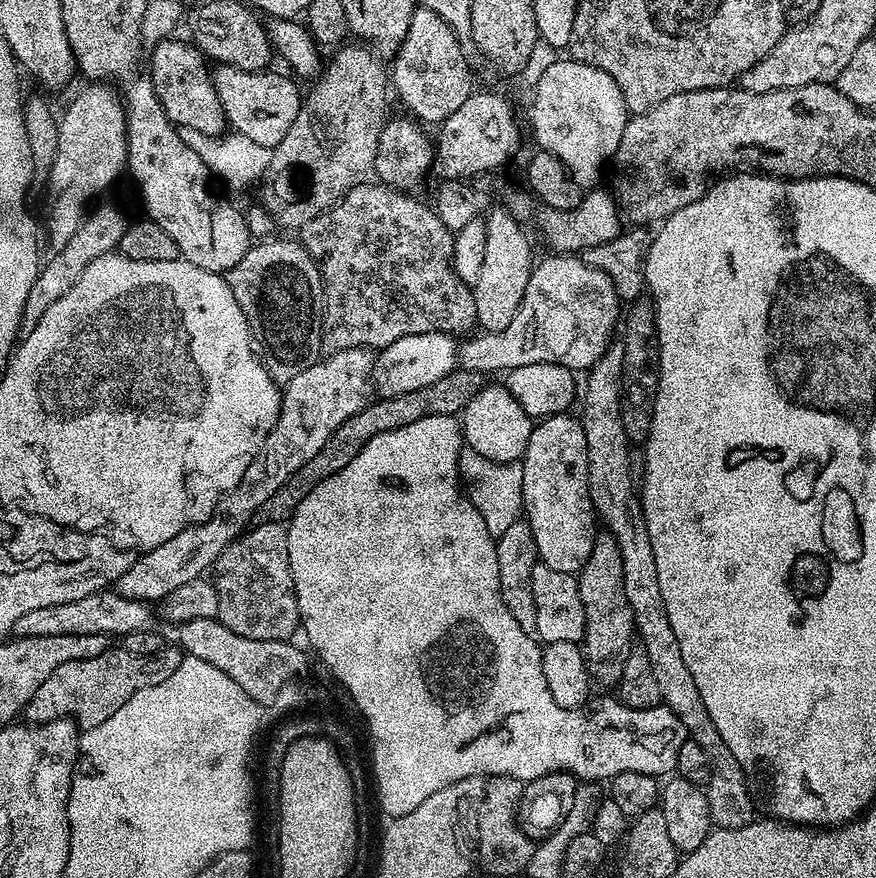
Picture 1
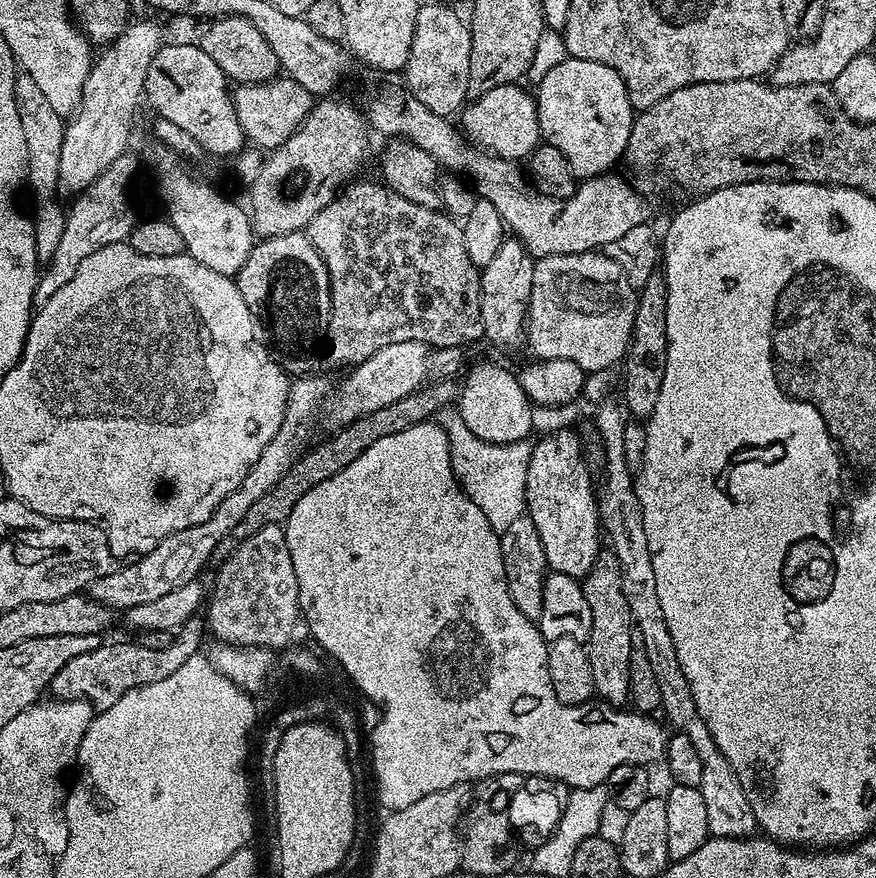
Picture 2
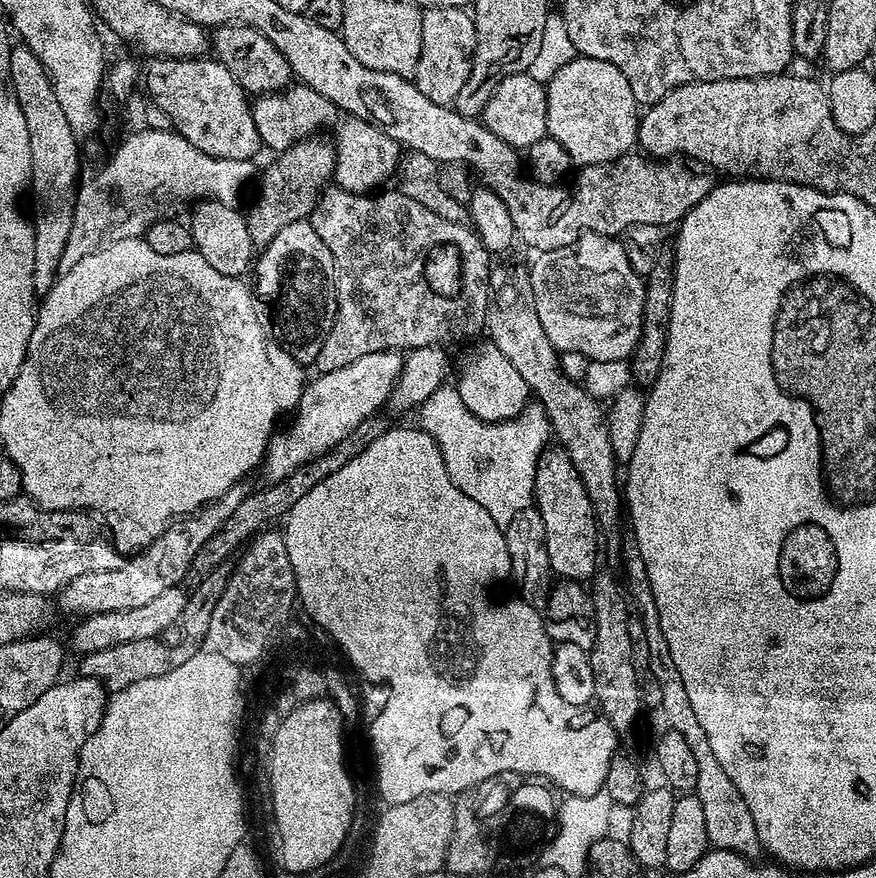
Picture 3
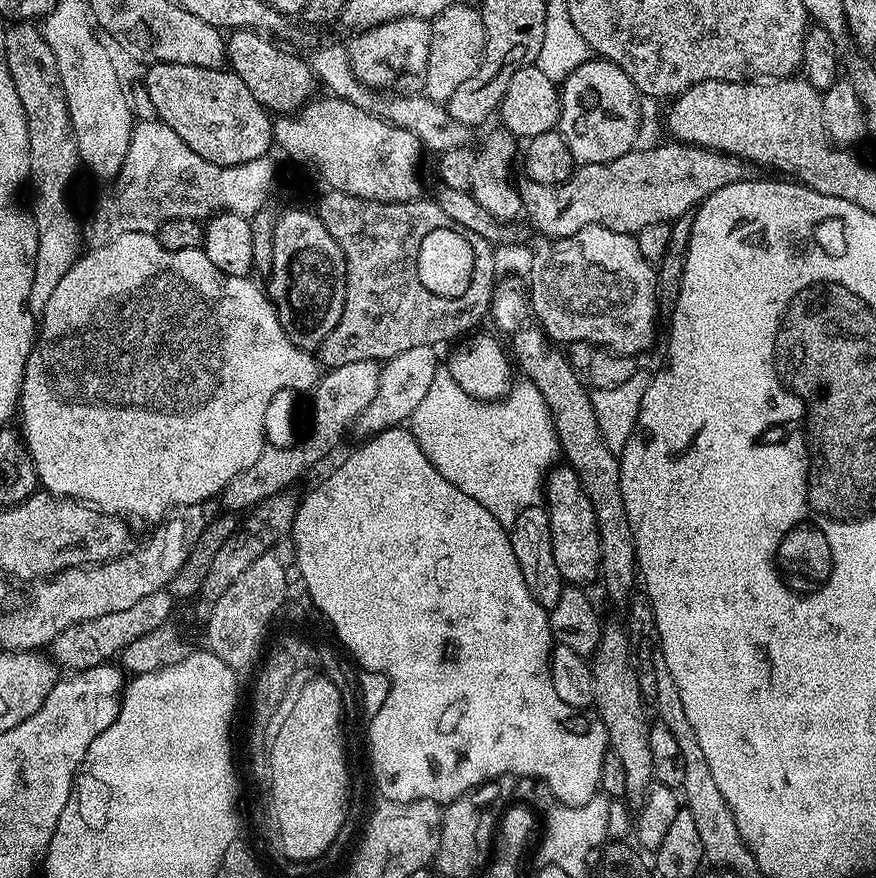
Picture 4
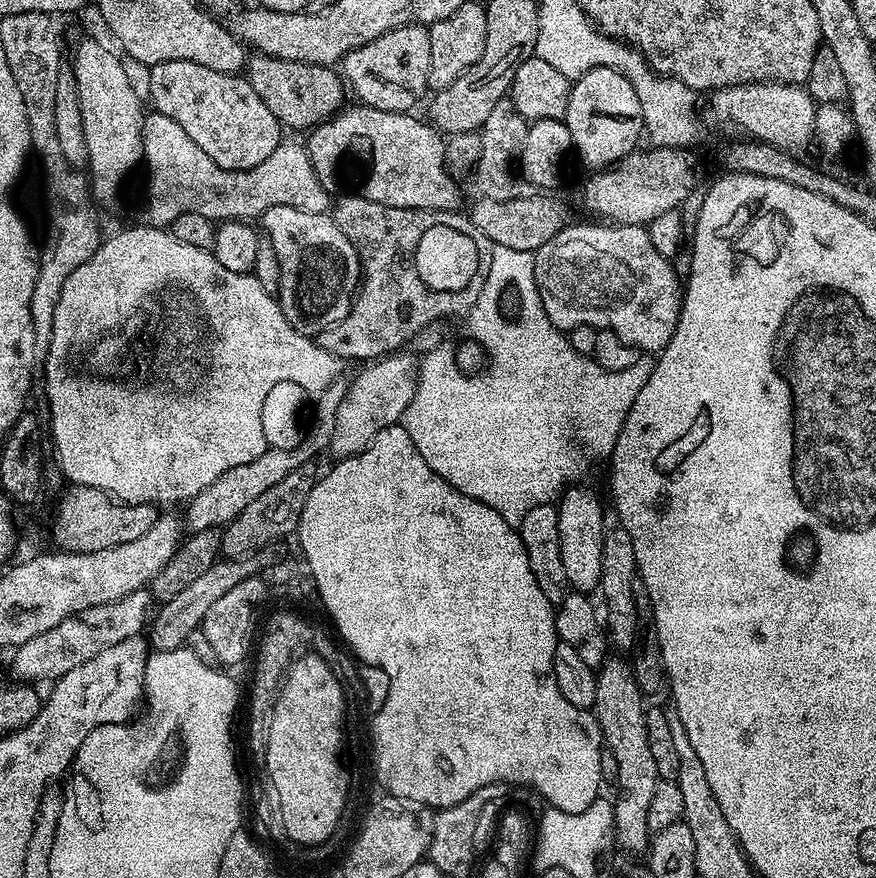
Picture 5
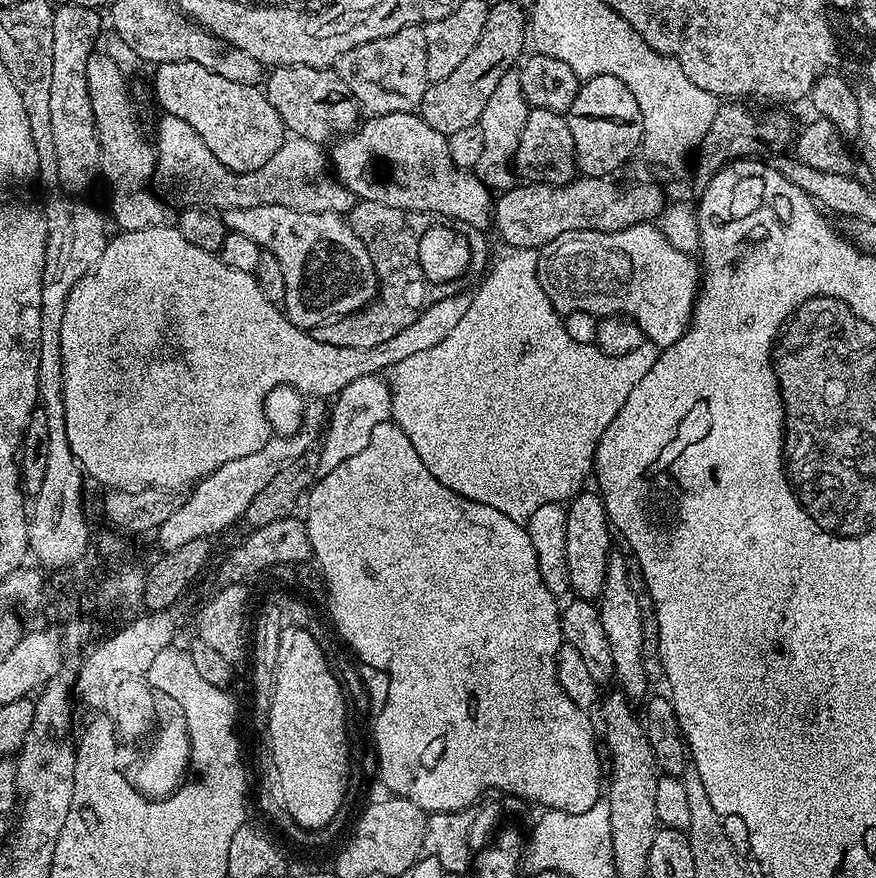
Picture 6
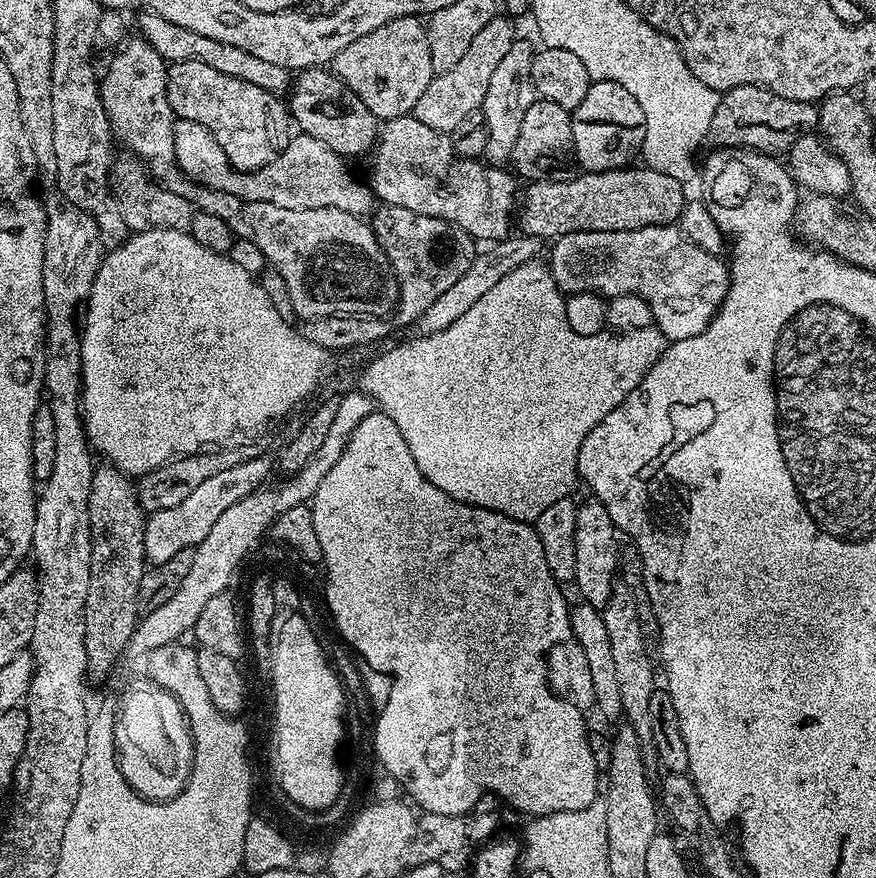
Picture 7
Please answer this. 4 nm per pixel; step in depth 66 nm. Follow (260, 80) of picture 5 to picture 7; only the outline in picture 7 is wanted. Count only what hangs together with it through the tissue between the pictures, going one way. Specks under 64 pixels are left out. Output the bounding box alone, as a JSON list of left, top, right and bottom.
[286,68,381,158]

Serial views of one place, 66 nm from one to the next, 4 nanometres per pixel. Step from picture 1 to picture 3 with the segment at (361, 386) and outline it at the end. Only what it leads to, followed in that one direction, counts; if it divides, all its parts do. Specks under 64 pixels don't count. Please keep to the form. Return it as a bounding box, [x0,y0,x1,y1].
[58,483,249,618]

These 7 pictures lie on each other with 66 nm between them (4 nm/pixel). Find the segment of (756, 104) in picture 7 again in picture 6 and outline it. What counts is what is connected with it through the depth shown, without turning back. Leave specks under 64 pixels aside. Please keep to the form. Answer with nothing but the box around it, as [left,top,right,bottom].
[692,102,790,198]

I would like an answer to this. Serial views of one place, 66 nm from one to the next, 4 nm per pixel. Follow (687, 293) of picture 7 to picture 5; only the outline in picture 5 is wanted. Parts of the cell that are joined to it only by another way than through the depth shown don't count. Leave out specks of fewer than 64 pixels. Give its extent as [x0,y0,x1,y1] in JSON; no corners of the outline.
[534,222,682,354]

